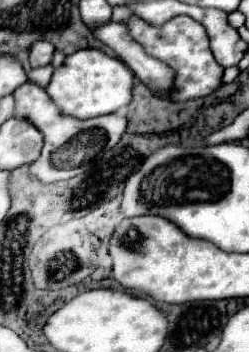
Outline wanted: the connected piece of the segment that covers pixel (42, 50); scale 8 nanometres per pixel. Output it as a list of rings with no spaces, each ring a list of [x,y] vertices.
[[[34,42],[32,50],[30,50],[30,66],[32,68],[40,68],[40,66],[52,64],[54,50],[56,48],[50,42]]]

